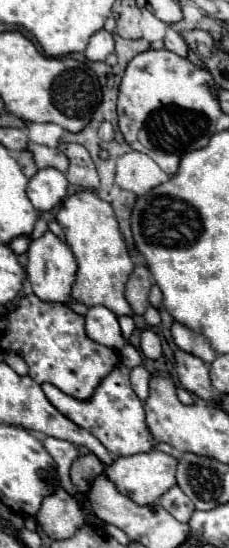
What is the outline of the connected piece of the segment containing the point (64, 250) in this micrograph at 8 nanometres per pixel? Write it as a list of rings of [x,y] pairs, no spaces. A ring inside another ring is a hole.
[[[47,231],[43,237],[31,241],[27,251],[27,279],[33,287],[33,293],[41,301],[49,303],[65,303],[71,297],[71,285],[75,281],[77,273],[77,261],[69,249],[67,243],[63,243],[59,237],[55,237],[51,231]]]

